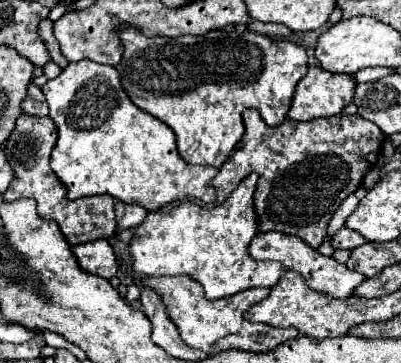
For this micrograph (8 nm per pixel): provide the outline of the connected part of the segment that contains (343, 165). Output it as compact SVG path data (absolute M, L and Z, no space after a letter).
M254 108L246 110L242 118L246 128L244 136L212 180L218 202L224 202L244 176L256 172L260 180L254 206L260 216L260 230L294 234L312 248L318 248L340 202L360 188L364 174L370 170L370 158L372 166L378 162L380 146L384 142L382 130L358 114L336 114L330 118L314 118L310 122L286 118L276 128L270 128Z

